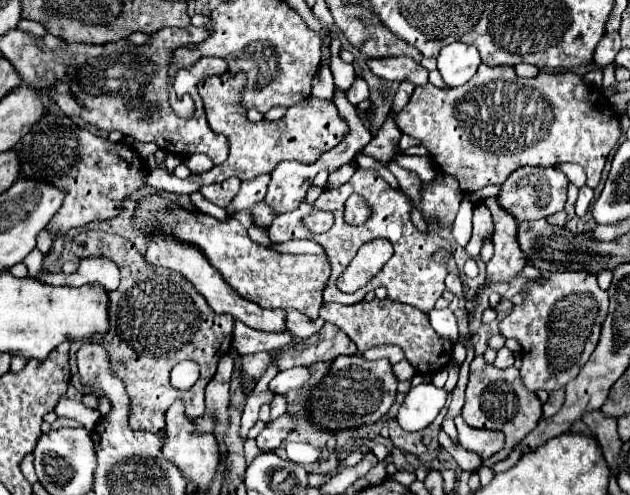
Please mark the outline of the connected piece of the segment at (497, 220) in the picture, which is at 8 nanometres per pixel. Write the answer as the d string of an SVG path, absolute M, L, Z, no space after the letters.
M496 197L482 199L482 203L492 211L494 255L486 263L486 281L484 281L484 285L474 293L474 297L470 301L466 301L468 315L474 313L474 309L478 305L478 295L482 293L482 289L486 289L486 287L490 287L494 283L512 281L526 265L524 259L522 259L522 251L520 251L520 247L516 243L516 229L518 229L516 219L496 203Z

